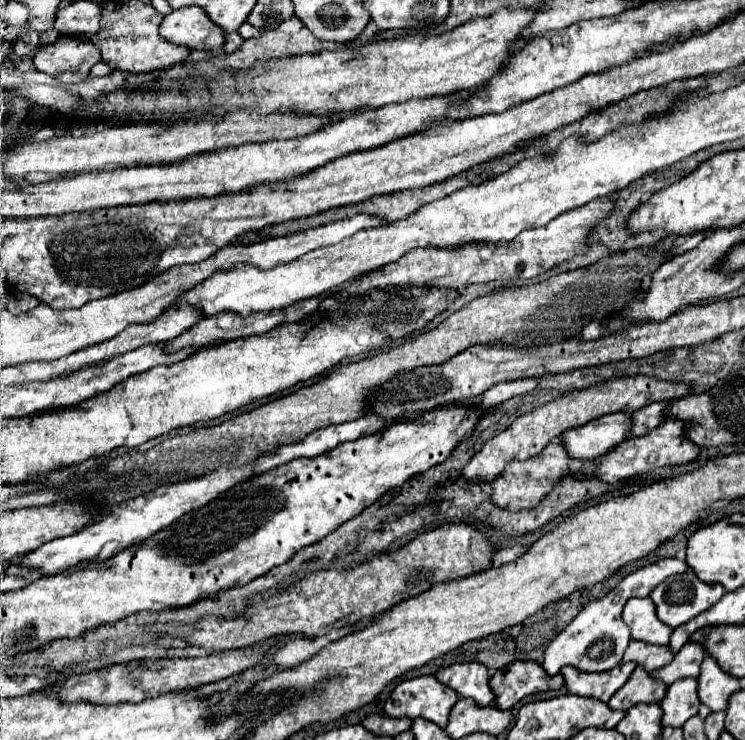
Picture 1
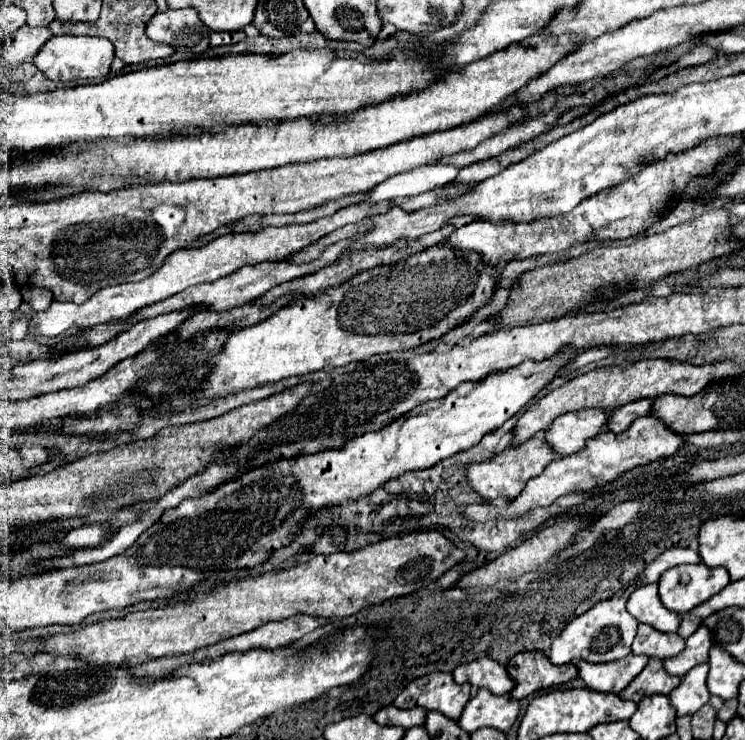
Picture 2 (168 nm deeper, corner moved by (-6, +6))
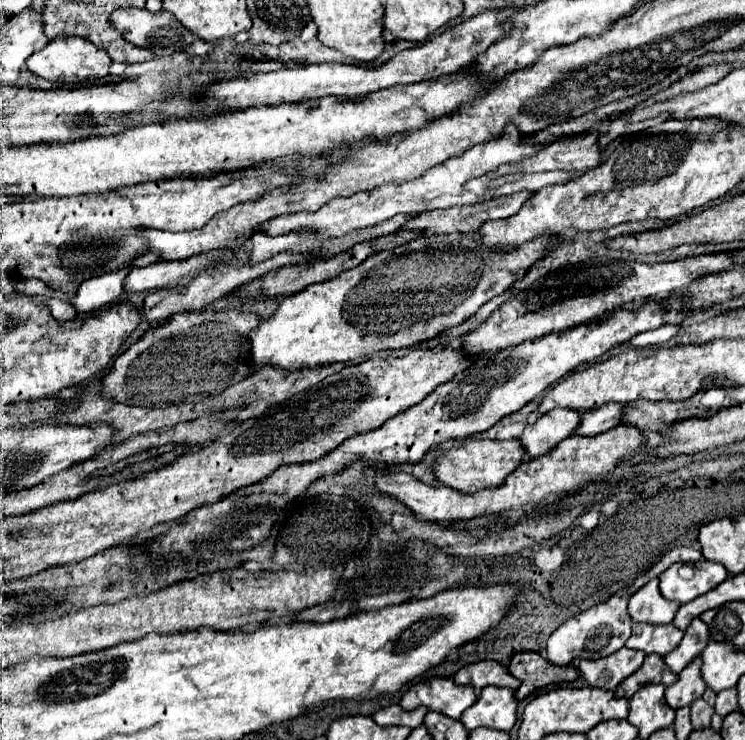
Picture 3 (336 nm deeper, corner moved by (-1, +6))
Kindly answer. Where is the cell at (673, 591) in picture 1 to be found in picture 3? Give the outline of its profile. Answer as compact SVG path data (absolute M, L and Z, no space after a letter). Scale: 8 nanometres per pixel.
M697 561L671 565L667 571L659 575L659 591L665 599L677 603L689 603L695 597L715 589L719 583L727 579L727 571L719 563Z

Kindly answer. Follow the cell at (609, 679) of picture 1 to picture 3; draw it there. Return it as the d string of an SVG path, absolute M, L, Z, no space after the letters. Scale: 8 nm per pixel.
M623 647L611 657L603 657L599 661L579 661L577 667L591 687L615 691L623 679L627 679L633 671L639 669L643 659L643 651Z

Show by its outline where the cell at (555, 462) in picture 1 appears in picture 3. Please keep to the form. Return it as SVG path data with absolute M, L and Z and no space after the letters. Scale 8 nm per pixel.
M467 439L463 445L451 449L443 457L439 457L433 467L435 467L435 475L437 475L439 483L443 483L445 487L473 495L475 491L481 491L481 489L501 487L501 483L505 483L507 475L511 475L511 471L515 471L519 467L519 463L523 463L525 455L527 455L527 451L519 439L509 439L509 441Z

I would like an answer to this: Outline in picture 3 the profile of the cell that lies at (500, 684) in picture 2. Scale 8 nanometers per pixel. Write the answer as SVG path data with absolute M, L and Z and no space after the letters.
M479 661L479 663L465 665L455 673L453 681L459 685L471 685L477 689L483 689L487 685L495 685L495 687L507 687L507 689L515 691L521 685L519 679L515 679L497 661Z

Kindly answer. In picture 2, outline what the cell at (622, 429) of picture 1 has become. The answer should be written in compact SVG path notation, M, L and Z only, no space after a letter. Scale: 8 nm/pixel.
M580 409L556 417L544 431L544 439L556 455L572 455L584 447L584 443L600 433L608 421L608 413L600 409Z

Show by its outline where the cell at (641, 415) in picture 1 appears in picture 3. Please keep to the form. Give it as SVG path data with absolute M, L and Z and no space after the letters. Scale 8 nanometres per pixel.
M607 403L603 407L599 407L599 409L587 411L581 417L577 433L593 437L593 435L615 429L619 423L623 423L623 405L621 403Z

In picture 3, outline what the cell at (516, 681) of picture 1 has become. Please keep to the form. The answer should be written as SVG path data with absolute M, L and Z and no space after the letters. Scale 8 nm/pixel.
M523 651L511 657L509 673L521 681L521 687L515 691L515 697L521 701L535 689L541 689L545 685L559 685L567 681L575 681L579 677L579 669L573 665L555 667L547 659L543 659L539 653Z

